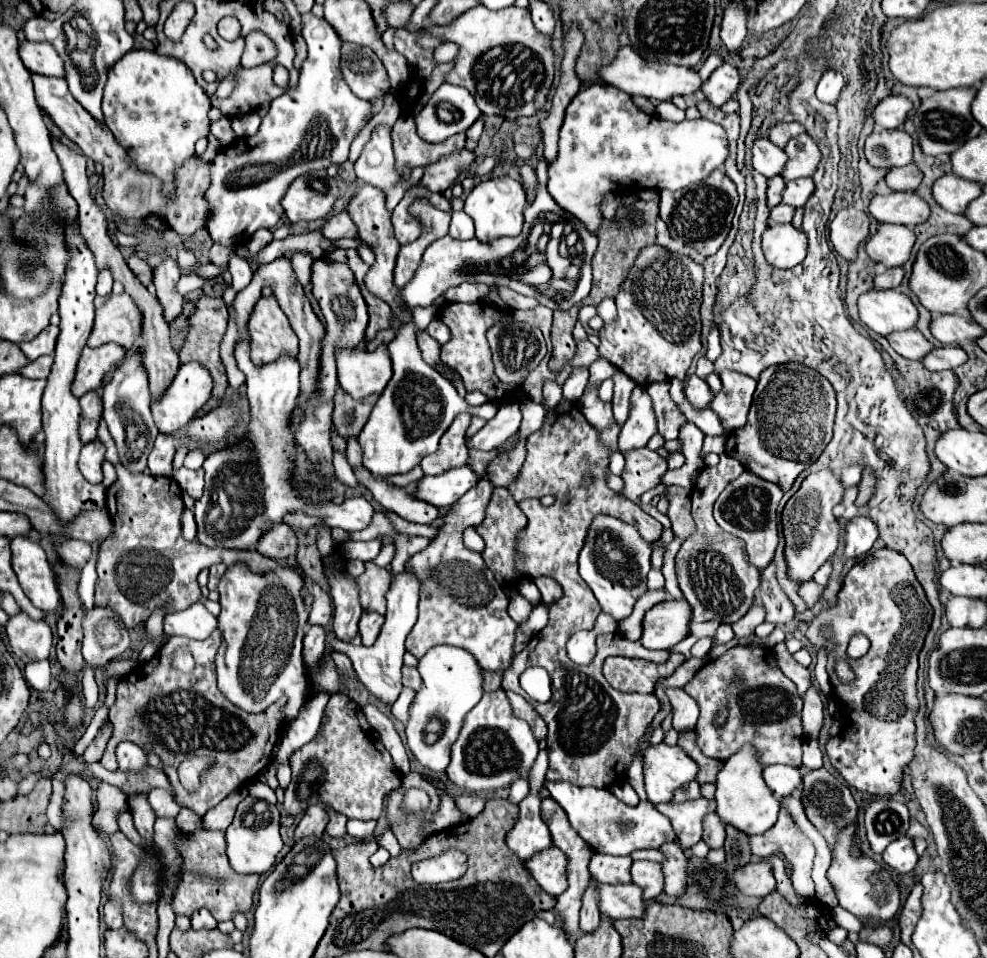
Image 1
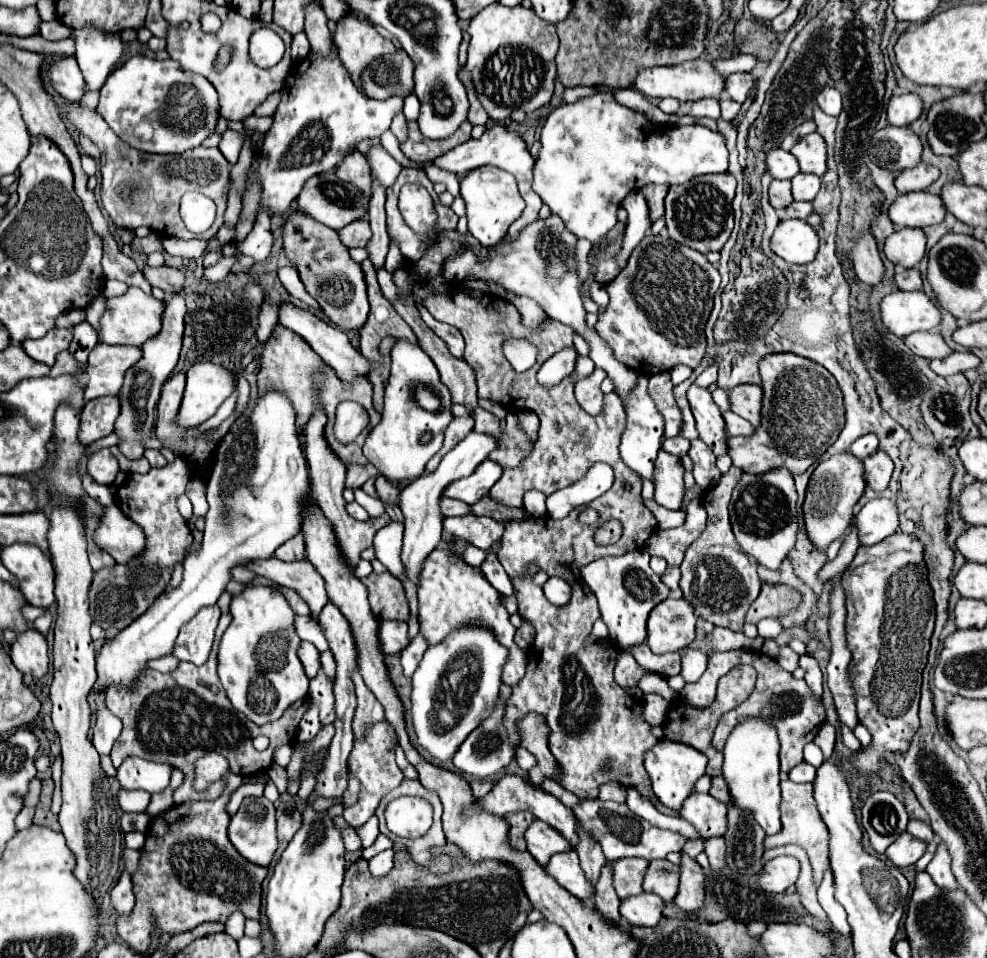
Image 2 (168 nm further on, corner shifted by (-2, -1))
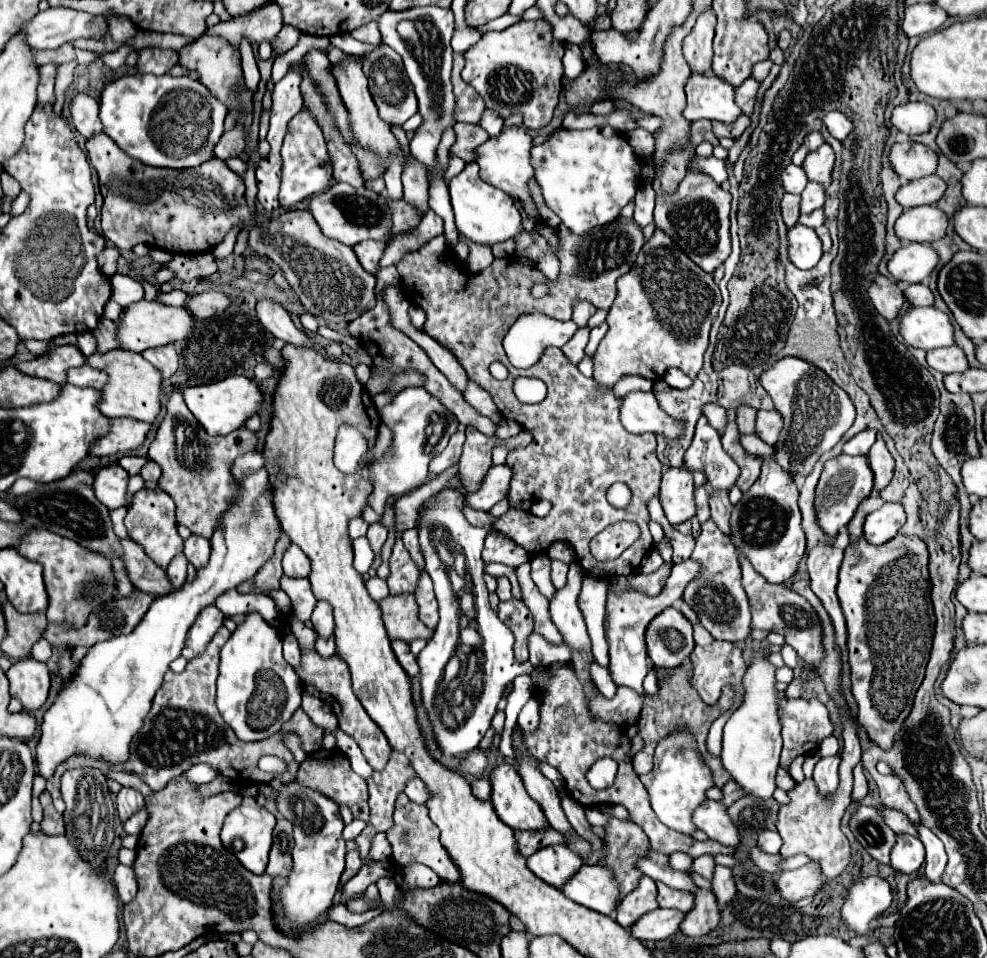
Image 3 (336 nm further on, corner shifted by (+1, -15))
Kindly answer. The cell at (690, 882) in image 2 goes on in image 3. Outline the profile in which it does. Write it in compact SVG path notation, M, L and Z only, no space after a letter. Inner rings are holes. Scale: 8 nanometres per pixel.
M708 890L694 894L696 906L692 912L686 914L686 920L680 924L680 932L688 938L700 938L712 932L720 924L720 910L716 904L716 896Z

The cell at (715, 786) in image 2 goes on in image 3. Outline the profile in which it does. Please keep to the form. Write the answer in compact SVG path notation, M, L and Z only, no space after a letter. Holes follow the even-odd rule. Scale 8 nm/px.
M730 780L722 790L724 790L724 798L722 798L722 802L724 802L726 806L730 806L732 802L736 802L738 798L742 798L742 796L746 794L744 790L740 790L740 788L734 784L734 780Z

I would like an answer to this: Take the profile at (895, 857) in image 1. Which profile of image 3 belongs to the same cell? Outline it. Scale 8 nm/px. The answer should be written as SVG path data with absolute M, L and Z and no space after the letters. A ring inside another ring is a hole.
M898 834L892 854L890 854L890 860L892 860L890 866L896 872L916 874L916 870L924 864L924 844L916 836Z

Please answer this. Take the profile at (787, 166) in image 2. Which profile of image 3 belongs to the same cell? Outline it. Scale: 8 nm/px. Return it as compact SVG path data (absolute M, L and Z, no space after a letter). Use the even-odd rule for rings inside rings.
M788 164L784 168L784 172L782 172L782 184L784 184L784 190L786 192L790 192L790 194L802 194L802 190L808 184L808 178L806 178L804 168L794 166L794 164Z

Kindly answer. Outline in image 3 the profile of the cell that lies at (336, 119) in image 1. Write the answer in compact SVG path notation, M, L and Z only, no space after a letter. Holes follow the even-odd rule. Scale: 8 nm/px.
M304 108L300 110L288 124L288 134L282 144L282 186L280 186L280 206L284 210L290 210L296 202L320 194L332 184L332 164L328 160L326 140L322 134L322 128L316 124L314 116Z

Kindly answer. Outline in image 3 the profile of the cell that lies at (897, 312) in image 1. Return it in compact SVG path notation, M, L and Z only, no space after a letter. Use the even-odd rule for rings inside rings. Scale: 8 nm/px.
M934 306L912 308L900 324L900 334L908 346L934 350L954 344L954 326L950 316Z

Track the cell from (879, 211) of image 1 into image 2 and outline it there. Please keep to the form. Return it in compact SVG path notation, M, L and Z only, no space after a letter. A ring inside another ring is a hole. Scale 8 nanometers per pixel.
M909 192L897 196L887 214L895 228L923 228L939 224L945 218L947 210L939 196L933 196L929 192Z

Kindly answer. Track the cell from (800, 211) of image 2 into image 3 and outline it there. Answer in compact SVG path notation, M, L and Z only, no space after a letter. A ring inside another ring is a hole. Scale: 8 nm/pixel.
M818 208L818 210L814 210L814 212L810 212L810 214L806 214L806 216L800 216L800 224L804 224L804 226L810 226L810 228L818 228L818 226L822 226L824 224L824 210L822 208Z

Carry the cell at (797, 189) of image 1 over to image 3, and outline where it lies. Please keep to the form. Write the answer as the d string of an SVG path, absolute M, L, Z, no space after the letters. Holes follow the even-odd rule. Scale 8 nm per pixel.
M808 182L808 186L802 192L802 206L800 206L800 214L810 214L812 210L820 208L826 200L826 192L824 186L818 182Z

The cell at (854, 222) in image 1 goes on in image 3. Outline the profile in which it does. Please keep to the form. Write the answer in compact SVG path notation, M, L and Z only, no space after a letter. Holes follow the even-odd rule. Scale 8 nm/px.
M880 274L876 276L874 286L868 288L868 296L870 296L874 308L880 312L880 316L884 316L888 322L898 316L898 312L904 304L902 290Z

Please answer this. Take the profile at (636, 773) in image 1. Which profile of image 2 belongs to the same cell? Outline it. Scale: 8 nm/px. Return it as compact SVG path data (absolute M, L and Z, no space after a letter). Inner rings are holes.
M691 794L677 814L687 820L703 840L723 836L727 830L727 806L711 794Z

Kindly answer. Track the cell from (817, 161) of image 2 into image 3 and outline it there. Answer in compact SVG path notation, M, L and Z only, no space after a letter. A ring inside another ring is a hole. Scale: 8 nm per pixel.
M824 142L818 150L806 156L804 166L808 174L808 180L820 182L824 186L830 186L832 182L832 168L834 168L834 150Z

